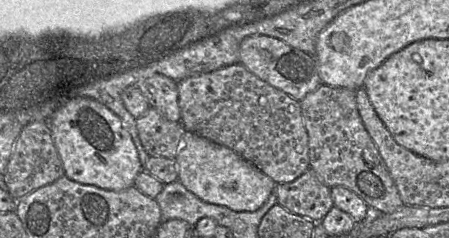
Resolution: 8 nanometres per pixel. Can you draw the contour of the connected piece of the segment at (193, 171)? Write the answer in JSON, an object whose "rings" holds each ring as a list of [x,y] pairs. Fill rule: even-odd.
{"rings":[[[197,134],[182,136],[181,147],[175,157],[178,181],[200,200],[225,206],[237,212],[260,209],[276,187],[276,183],[258,168],[231,149],[215,144]]]}

